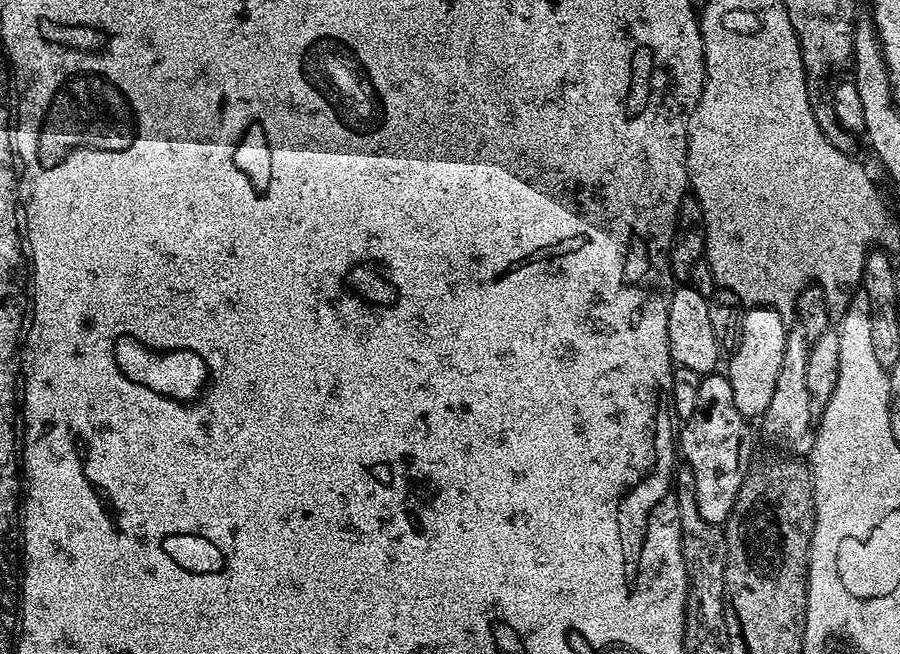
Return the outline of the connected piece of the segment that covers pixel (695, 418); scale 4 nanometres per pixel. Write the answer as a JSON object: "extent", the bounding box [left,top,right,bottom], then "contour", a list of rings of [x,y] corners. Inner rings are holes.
{"extent":[678,374,754,525],"contour":[[[709,374],[700,381],[698,386],[698,406],[694,406],[694,414],[690,414],[688,420],[683,421],[682,427],[678,432],[678,448],[682,453],[683,463],[694,474],[694,490],[696,491],[696,501],[698,502],[698,514],[702,514],[702,518],[706,518],[706,522],[711,524],[725,525],[730,518],[730,510],[734,510],[734,500],[738,498],[738,490],[742,490],[742,482],[746,478],[748,469],[752,467],[754,463],[754,457],[752,457],[752,428],[750,425],[749,417],[744,416],[738,410],[738,406],[734,406],[734,389],[731,388],[727,375],[724,374]]]}

